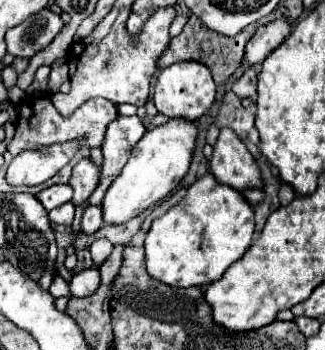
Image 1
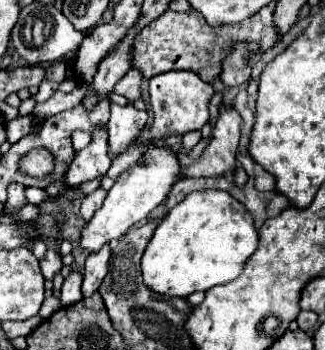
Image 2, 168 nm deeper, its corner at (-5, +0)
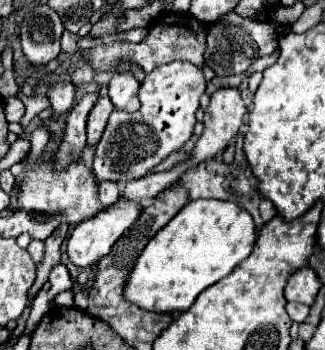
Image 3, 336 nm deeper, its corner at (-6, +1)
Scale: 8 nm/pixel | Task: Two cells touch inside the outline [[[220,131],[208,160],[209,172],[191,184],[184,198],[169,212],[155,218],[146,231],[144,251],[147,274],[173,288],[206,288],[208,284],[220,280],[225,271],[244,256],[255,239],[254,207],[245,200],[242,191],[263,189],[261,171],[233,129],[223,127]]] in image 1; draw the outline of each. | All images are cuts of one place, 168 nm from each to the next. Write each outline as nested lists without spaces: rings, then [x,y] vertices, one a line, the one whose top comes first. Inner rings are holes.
[[[229,127],[220,128],[219,136],[213,147],[213,154],[208,160],[208,169],[215,180],[224,186],[229,186],[242,192],[251,189],[263,189],[261,171],[257,167],[253,155],[249,153],[245,144],[238,138],[237,133]]]
[[[210,172],[191,184],[184,198],[168,211],[153,220],[146,231],[144,242],[147,274],[167,286],[206,288],[208,284],[220,280],[225,271],[240,260],[254,242],[254,207],[245,200],[242,192],[220,184]]]

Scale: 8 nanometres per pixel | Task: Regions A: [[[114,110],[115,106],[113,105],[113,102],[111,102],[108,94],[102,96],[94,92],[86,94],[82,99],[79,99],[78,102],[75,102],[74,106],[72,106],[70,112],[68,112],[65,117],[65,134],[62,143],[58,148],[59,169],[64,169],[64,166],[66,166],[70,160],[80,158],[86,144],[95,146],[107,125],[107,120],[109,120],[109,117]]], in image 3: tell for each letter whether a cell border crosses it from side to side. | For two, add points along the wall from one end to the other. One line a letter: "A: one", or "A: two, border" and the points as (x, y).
A: two, border (98, 95), (86, 116), (85, 135), (88, 143)

